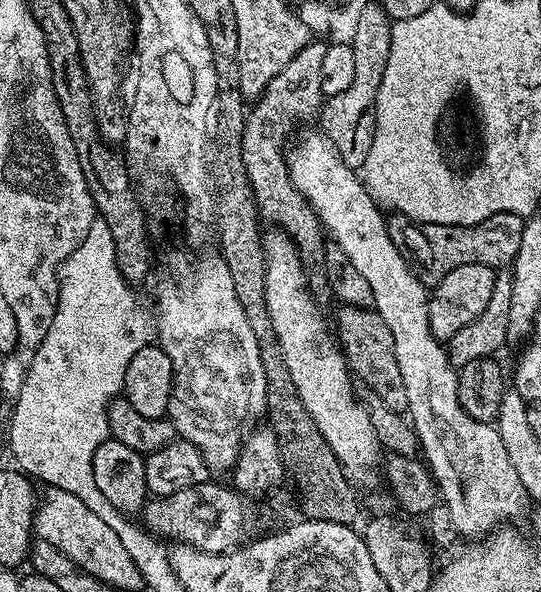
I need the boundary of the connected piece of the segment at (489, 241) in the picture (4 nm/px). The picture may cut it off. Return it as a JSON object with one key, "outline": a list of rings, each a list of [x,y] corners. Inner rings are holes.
{"outline":[[[394,213],[389,216],[388,226],[394,242],[405,248],[415,260],[418,258],[417,266],[423,272],[426,270],[434,281],[442,279],[444,273],[452,273],[452,269],[457,269],[460,265],[509,268],[520,248],[521,234],[525,227],[523,216],[508,213],[493,215],[476,225],[436,225],[435,223],[415,225],[411,220]]]}

